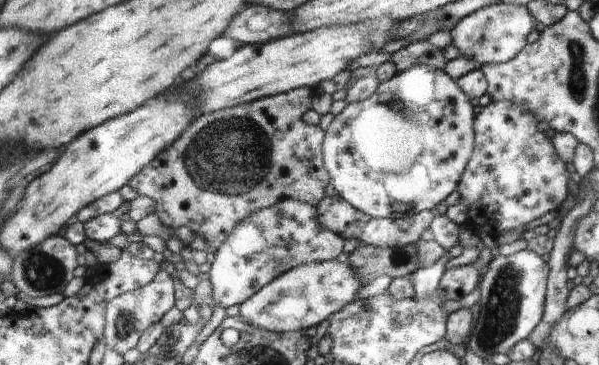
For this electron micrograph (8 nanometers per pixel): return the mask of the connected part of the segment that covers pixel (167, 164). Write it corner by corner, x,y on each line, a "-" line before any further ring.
307,87
298,88
295,90
287,91
283,94
271,95
257,99
253,102
245,103
244,105
237,105
233,108
221,108
221,110
215,110
209,112
209,114
203,114
192,120
189,124
189,128
169,146
169,148
163,150
157,158
153,158
152,162
149,162
139,174
133,176
128,183
129,188
133,188
133,191
141,196
152,198
155,201
156,209
155,214
159,216
159,220
163,222
163,226
167,228
179,228
181,226
187,226
191,229
197,237
205,238
207,240
206,252
215,253
217,248
225,242
225,238
229,236
229,232
245,218
249,218
251,214
263,210
263,208
269,208
273,204
277,204
281,198
293,198
293,200
299,200
309,204
310,206
317,207
319,202
325,197
325,189
330,184
330,177
327,170
323,165
322,160
322,142
324,140
324,131
320,126
309,126
303,121
303,115
312,108
312,97
316,91
310,90

